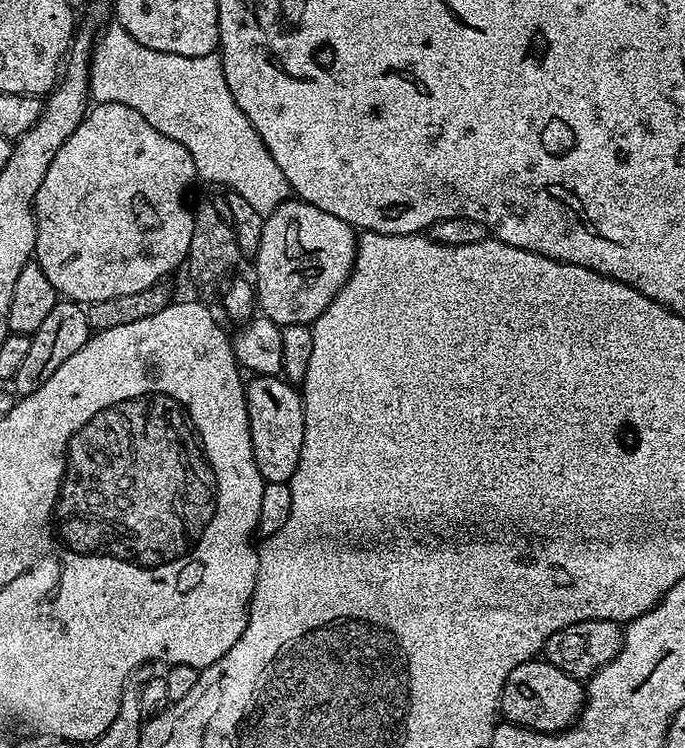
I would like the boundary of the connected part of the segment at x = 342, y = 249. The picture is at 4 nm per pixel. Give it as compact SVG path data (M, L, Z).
M289 198L264 216L260 251L255 253L254 287L265 313L280 312L281 325L311 325L334 302L356 261L357 229L342 218L318 210L299 198Z

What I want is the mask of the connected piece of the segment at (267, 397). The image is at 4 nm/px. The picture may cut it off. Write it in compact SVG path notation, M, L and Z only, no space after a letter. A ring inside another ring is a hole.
M256 374L251 379L244 385L244 397L248 403L250 442L254 450L254 462L265 482L288 484L294 470L298 468L298 458L302 454L304 402L301 393L279 375Z

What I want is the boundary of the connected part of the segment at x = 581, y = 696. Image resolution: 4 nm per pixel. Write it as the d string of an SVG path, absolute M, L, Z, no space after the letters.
M543 658L528 660L514 666L502 686L499 715L507 723L535 732L561 732L571 727L579 717L586 702L586 688L569 672L558 670L558 666Z

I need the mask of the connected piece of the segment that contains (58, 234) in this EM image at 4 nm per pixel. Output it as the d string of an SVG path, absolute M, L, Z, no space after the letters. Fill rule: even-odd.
M109 102L109 104L93 103L88 109L88 113L82 118L82 122L62 142L62 150L54 154L54 162L50 162L50 170L46 170L46 178L42 178L42 186L38 186L36 195L36 207L34 215L36 217L36 250L34 253L34 262L46 274L50 286L61 297L79 302L87 306L94 302L102 302L102 298L118 298L118 294L138 294L150 286L161 283L165 279L167 272L172 272L176 267L183 265L188 259L190 250L190 238L194 234L194 222L192 221L194 212L191 207L184 205L184 195L188 192L192 180L197 179L194 158L190 158L190 150L182 146L174 138L166 138L138 110L130 110L130 106L122 106L118 102Z

